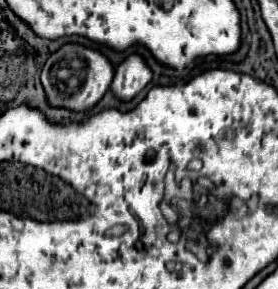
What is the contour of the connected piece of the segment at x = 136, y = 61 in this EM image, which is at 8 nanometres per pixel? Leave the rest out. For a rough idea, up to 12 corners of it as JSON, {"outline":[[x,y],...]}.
{"outline":[[131,54],[115,72],[111,92],[131,102],[151,82],[141,56]]}

